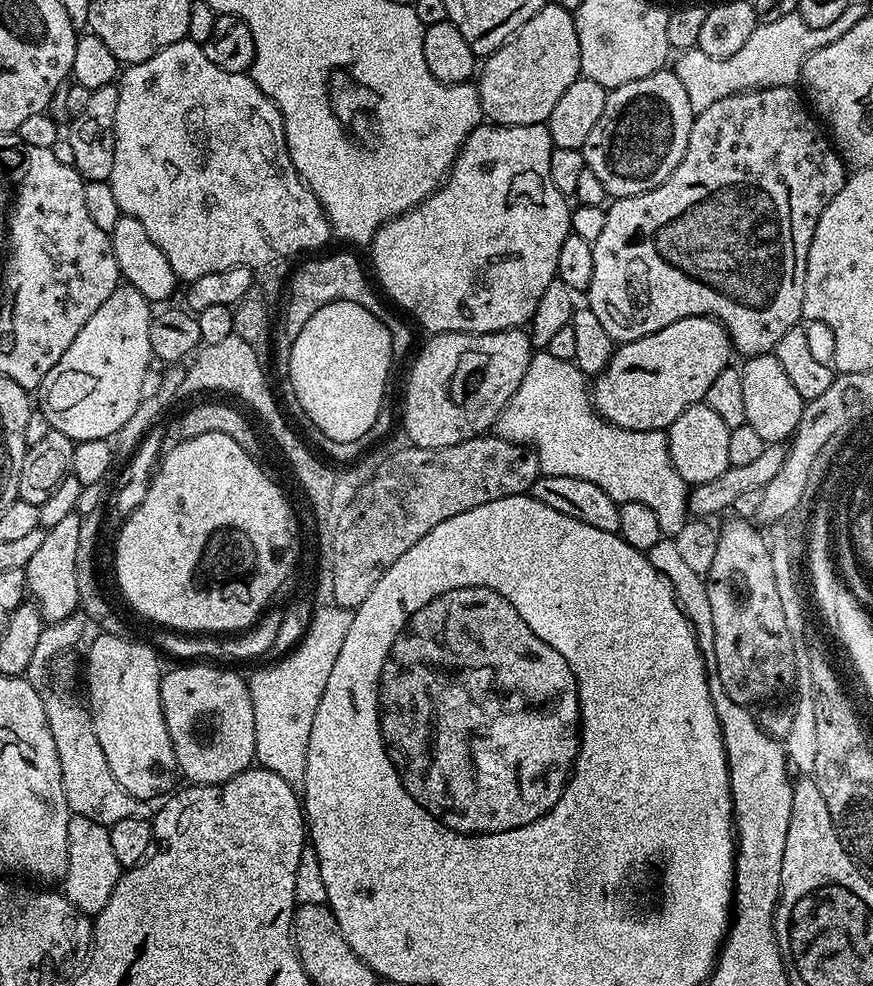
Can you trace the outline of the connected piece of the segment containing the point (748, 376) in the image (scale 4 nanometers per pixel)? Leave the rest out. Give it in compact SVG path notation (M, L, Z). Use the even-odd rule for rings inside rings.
M775 354L749 356L743 363L739 365L739 369L742 374L742 395L746 405L746 424L754 426L754 431L761 436L765 444L787 441L796 433L806 401L791 384L790 377L786 375L786 370L782 370L782 362L778 362Z

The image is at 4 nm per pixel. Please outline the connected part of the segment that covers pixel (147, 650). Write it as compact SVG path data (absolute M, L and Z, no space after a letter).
M120 634L100 635L104 636L94 637L88 648L84 680L88 683L86 707L94 722L94 734L98 734L102 745L102 754L106 754L110 774L134 798L152 802L155 796L167 797L177 787L178 772L162 710L160 660L148 644L116 636Z

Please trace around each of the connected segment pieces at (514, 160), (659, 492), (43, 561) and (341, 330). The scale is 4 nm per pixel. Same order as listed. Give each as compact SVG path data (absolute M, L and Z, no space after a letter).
M481 123L479 128L473 130L460 148L460 154L452 163L452 170L443 185L431 192L422 203L410 212L403 212L395 216L376 231L372 239L372 268L376 271L375 279L380 279L379 287L386 293L387 299L393 305L401 304L428 334L441 332L461 332L462 334L490 334L491 332L505 332L511 328L524 328L538 310L538 298L546 291L546 286L557 279L556 267L558 266L558 250L562 250L562 242L572 230L572 208L569 201L562 194L558 194L553 180L550 178L550 154L553 150L552 139L548 133L547 123L531 124L530 126L514 126L509 124Z
M546 350L533 355L518 390L506 402L494 425L494 435L522 444L536 453L543 475L583 478L610 494L618 505L642 502L658 517L661 537L674 538L690 518L690 485L670 462L668 437L663 431L626 430L603 420L592 405L589 385L571 360L554 358Z
M74 511L47 529L40 549L30 558L25 568L29 595L47 624L64 621L65 618L75 615L79 609L77 554L84 521L83 517L79 516L80 514Z
M339 300L322 306L306 326L302 334L294 338L294 346L288 350L290 366L288 380L294 386L296 401L306 410L310 422L318 426L320 436L334 438L334 442L352 444L358 438L368 436L374 422L381 419L380 407L384 404L384 387L388 384L388 371L394 367L392 339L388 328L370 310L354 302Z

